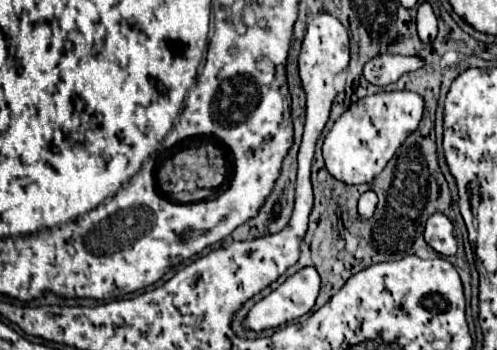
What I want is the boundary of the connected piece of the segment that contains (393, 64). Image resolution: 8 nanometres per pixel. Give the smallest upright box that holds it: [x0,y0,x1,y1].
[363,55,425,85]

